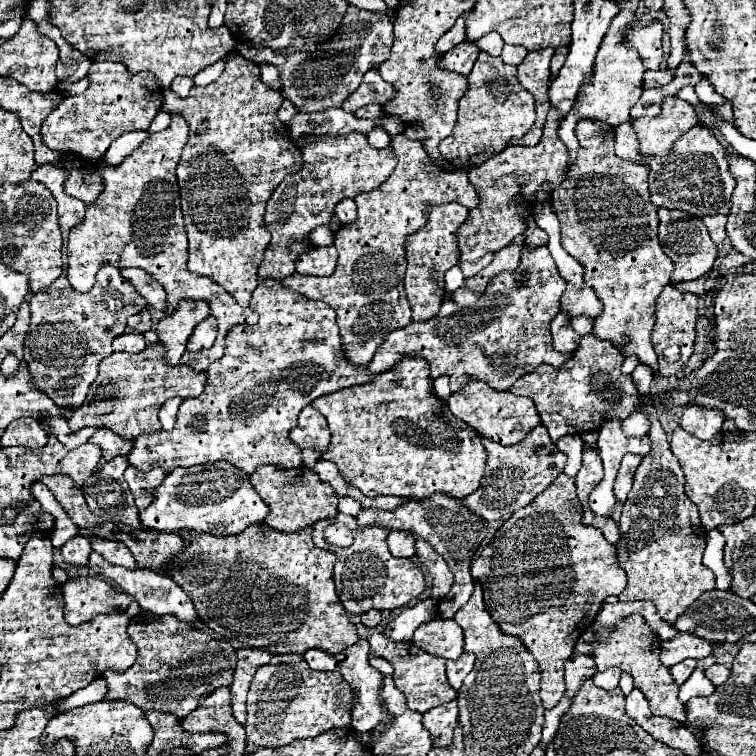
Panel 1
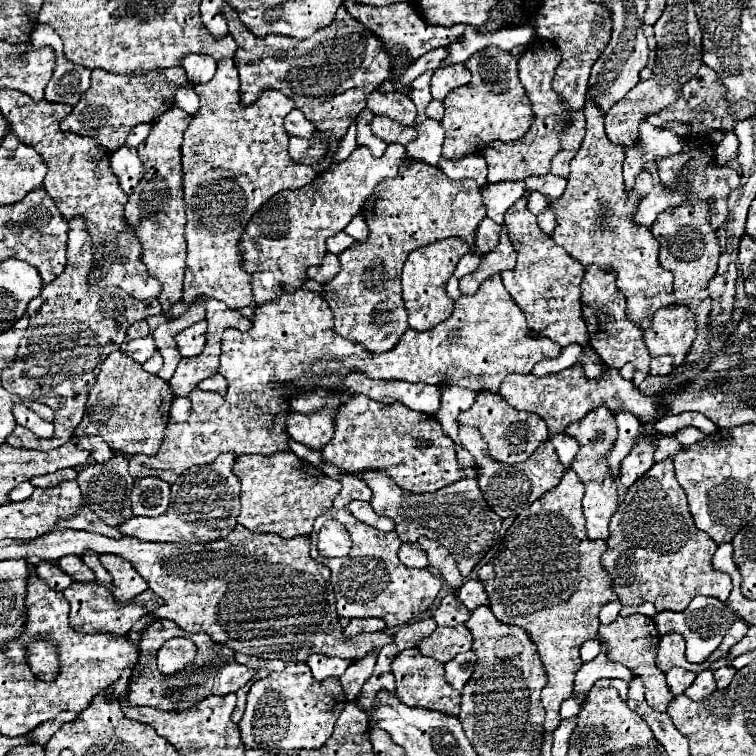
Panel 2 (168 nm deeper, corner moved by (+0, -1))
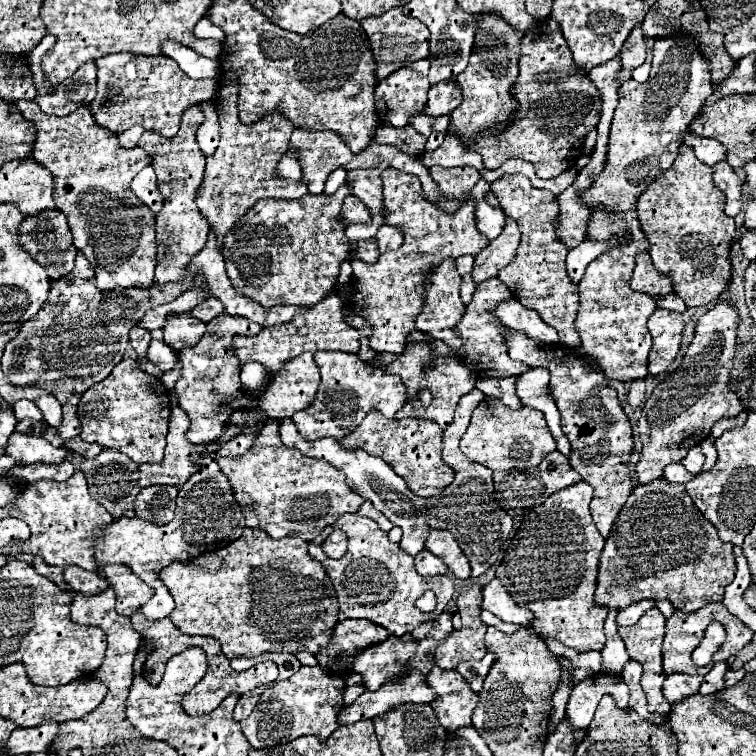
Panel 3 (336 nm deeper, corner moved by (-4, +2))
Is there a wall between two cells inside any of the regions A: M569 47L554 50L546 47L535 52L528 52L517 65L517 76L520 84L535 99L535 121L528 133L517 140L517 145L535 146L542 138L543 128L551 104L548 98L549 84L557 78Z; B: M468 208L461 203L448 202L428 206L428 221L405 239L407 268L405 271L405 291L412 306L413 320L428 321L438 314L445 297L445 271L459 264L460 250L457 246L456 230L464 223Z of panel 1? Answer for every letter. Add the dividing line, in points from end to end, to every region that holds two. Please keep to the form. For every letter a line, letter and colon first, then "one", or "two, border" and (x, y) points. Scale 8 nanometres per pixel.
A: two, border (555, 50), (550, 59), (550, 77), (548, 79), (550, 82)
B: one

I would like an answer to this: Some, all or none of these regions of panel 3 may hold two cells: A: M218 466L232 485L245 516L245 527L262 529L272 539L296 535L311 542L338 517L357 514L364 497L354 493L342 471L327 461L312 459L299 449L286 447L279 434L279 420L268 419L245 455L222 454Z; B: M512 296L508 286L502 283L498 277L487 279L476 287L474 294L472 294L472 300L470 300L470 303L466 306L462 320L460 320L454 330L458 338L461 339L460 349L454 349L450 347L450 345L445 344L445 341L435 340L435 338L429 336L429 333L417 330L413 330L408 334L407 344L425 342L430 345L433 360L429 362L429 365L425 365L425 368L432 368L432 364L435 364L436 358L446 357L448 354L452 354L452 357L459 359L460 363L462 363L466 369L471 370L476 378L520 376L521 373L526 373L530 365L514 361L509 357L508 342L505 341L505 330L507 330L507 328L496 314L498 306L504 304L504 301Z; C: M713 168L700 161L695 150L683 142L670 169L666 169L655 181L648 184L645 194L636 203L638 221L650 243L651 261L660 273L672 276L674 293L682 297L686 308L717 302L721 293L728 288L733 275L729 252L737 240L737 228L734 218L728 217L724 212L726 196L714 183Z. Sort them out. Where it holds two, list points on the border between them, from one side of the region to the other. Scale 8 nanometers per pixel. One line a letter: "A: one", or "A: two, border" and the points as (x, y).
A: one
B: one
C: one

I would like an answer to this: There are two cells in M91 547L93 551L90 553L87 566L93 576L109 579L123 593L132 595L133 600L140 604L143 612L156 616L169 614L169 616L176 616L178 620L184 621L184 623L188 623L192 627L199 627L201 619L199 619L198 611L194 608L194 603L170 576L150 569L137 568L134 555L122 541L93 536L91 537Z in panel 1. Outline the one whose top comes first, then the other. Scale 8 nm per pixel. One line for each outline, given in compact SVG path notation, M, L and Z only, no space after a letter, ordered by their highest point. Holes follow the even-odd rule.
M91 537L93 551L104 557L112 565L122 566L134 570L137 568L134 555L124 542L118 540L103 539L102 537Z
M92 551L89 556L89 563L87 565L93 576L99 576L99 578L105 578L111 580L112 584L118 586L123 593L132 595L133 600L140 604L140 608L143 612L148 614L163 616L169 614L169 616L176 616L178 620L188 623L192 627L199 627L201 619L199 619L198 611L194 608L194 603L188 597L182 588L177 586L170 576L167 574L157 573L150 569L136 568L134 570L124 568L122 566L112 565L108 563L104 557L101 557L96 551Z

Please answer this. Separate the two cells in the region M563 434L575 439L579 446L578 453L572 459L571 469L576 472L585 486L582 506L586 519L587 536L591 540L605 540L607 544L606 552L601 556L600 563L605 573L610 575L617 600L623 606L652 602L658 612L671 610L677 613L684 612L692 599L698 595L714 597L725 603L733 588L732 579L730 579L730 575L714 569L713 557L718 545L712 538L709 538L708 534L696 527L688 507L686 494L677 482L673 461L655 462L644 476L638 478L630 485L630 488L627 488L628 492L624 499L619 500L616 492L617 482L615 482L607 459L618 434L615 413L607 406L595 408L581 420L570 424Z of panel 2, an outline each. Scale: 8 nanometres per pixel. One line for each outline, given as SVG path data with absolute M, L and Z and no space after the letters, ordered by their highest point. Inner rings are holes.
M607 406L595 408L582 417L581 420L570 424L563 434L575 439L579 446L578 453L572 459L571 469L576 472L576 475L585 486L582 506L586 519L587 536L591 540L601 539L606 541L609 538L610 520L616 513L620 503L616 492L617 482L615 482L607 459L607 455L612 450L618 434L615 413Z
M661 460L661 462L655 462L654 466L652 466L644 476L638 478L636 482L633 482L633 484L630 485L630 488L627 488L627 491L626 496L624 496L623 500L620 500L619 507L610 520L609 538L605 541L607 544L606 552L604 552L600 559L600 563L602 564L605 573L610 575L613 592L616 592L617 600L619 600L623 606L652 602L652 604L656 606L655 608L658 612L671 610L672 612L677 613L684 612L684 609L690 605L692 599L698 595L714 597L725 603L733 588L732 579L730 579L730 575L714 569L713 557L718 545L712 540L712 538L709 538L708 534L700 531L700 529L696 527L696 523L694 523L693 516L688 507L686 494L677 482L673 461Z

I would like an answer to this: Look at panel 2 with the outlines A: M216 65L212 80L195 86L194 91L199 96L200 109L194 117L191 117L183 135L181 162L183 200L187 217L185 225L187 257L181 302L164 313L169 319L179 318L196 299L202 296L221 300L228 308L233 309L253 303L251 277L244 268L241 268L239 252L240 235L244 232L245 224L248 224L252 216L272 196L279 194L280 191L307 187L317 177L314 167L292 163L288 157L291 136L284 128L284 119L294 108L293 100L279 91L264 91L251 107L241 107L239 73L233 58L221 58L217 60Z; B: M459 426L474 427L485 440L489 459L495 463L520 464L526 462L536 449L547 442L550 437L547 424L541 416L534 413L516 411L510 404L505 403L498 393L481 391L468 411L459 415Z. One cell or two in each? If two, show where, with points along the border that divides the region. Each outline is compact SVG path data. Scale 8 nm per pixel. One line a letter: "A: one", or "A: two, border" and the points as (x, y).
A: one
B: one

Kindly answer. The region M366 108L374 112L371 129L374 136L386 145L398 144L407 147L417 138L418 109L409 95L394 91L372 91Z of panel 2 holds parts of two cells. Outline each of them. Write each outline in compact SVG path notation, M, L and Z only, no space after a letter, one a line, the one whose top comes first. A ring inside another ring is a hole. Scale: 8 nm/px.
M372 91L367 98L366 108L374 112L375 116L388 117L404 127L418 127L418 109L409 95L403 92Z
M375 116L371 121L371 129L374 136L381 138L386 145L398 144L407 147L417 138L416 129L404 127L384 116Z

